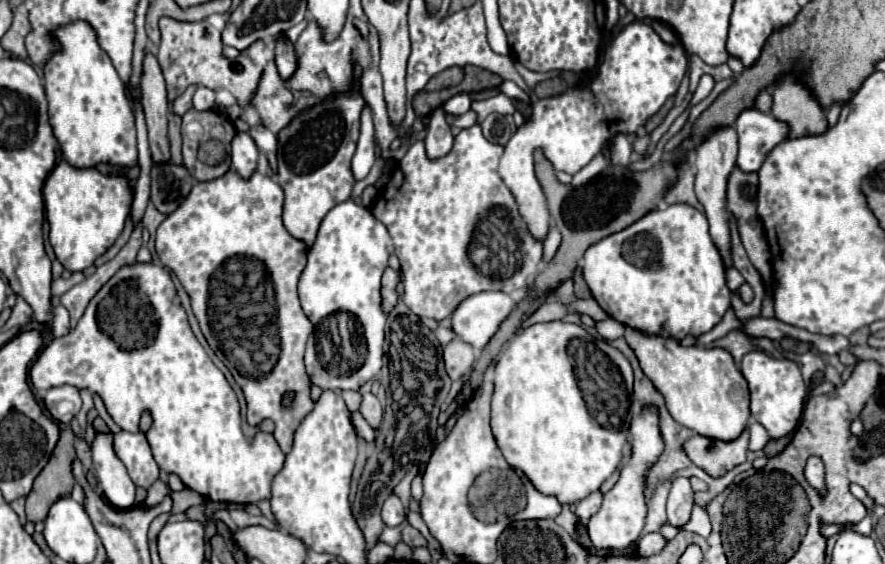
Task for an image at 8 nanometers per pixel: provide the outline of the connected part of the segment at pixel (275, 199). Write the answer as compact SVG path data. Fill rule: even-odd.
M230 168L216 180L196 182L186 200L158 226L156 254L184 286L206 342L242 388L248 402L248 424L256 426L264 418L274 420L278 426L276 442L288 454L292 434L298 422L314 408L314 402L310 400L310 378L304 370L304 348L312 332L312 322L306 318L298 298L298 282L306 268L306 244L290 236L284 228L282 202L284 194L280 184L258 170L248 180ZM286 392L294 394L288 406L282 402Z

